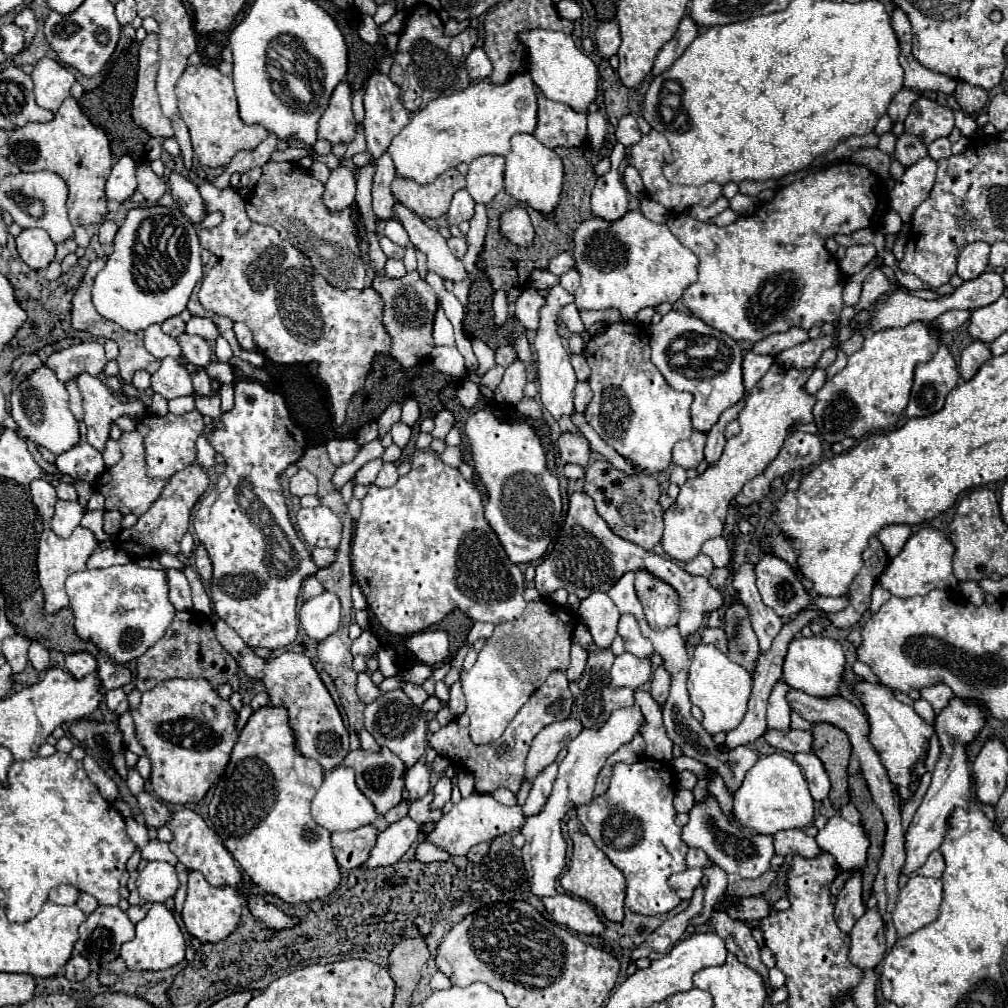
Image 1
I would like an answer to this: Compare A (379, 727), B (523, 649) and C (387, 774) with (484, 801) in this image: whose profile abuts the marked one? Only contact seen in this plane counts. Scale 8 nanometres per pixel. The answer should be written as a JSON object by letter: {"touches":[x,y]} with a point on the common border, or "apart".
{"A":"apart","B":"apart","C":"apart"}

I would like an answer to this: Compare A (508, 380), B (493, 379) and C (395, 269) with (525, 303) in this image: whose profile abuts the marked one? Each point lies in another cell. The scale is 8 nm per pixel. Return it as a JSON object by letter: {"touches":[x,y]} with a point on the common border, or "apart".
{"A":"apart","B":"apart","C":"apart"}

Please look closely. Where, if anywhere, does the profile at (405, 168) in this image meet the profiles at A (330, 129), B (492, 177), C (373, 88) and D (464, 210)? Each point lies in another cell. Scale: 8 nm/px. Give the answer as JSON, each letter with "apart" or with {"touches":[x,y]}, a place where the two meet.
{"A":"apart","B":{"touches":[485,154]},"C":{"touches":[398,133]},"D":"apart"}

